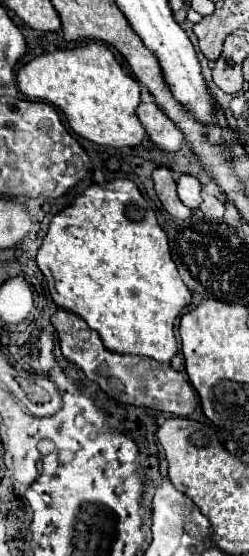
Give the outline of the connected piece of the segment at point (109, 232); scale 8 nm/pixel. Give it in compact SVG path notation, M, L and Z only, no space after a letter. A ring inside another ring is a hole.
M119 178L104 185L90 185L70 207L54 215L36 261L48 279L54 303L80 315L90 329L100 333L108 351L144 355L160 363L170 363L178 353L174 319L192 301L192 295L172 261L166 233L158 225L156 215L148 207L140 189L130 179Z

